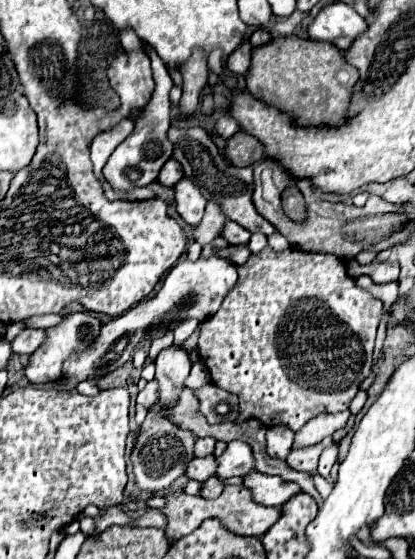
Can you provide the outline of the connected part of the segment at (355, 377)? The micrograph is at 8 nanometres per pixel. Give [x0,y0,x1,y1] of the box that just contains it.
[199,246,383,432]

